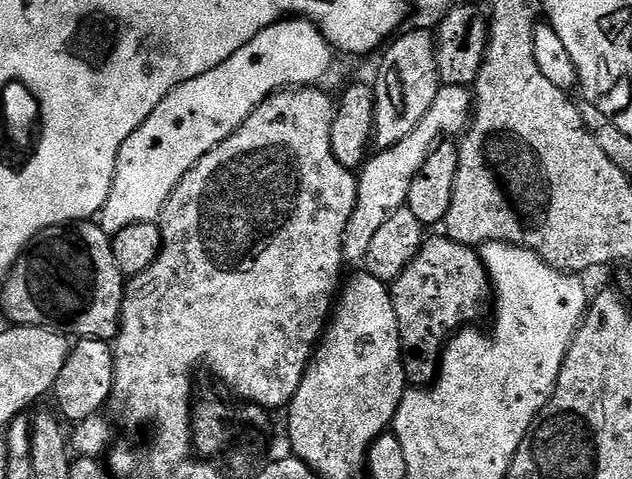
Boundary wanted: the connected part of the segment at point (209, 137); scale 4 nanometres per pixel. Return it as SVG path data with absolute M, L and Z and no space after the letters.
M293 16L258 32L258 36L254 36L250 44L242 44L226 64L218 64L218 68L210 68L203 76L186 80L186 84L178 84L178 88L146 116L130 140L122 144L110 196L100 209L98 225L111 236L130 224L156 222L182 176L186 176L206 152L229 138L271 94L319 83L319 78L331 68L332 57L334 51L320 29L304 18Z

